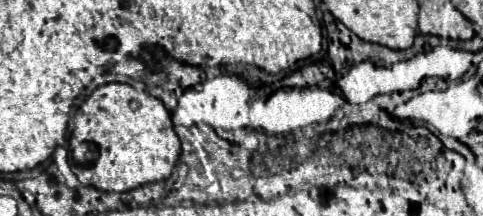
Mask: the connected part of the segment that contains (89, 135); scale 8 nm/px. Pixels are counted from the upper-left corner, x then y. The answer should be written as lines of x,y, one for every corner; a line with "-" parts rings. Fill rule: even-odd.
112,82
96,88
78,108
70,138
70,162
80,182
102,192
128,192
168,178
178,162
180,144
172,114
158,98
130,84

